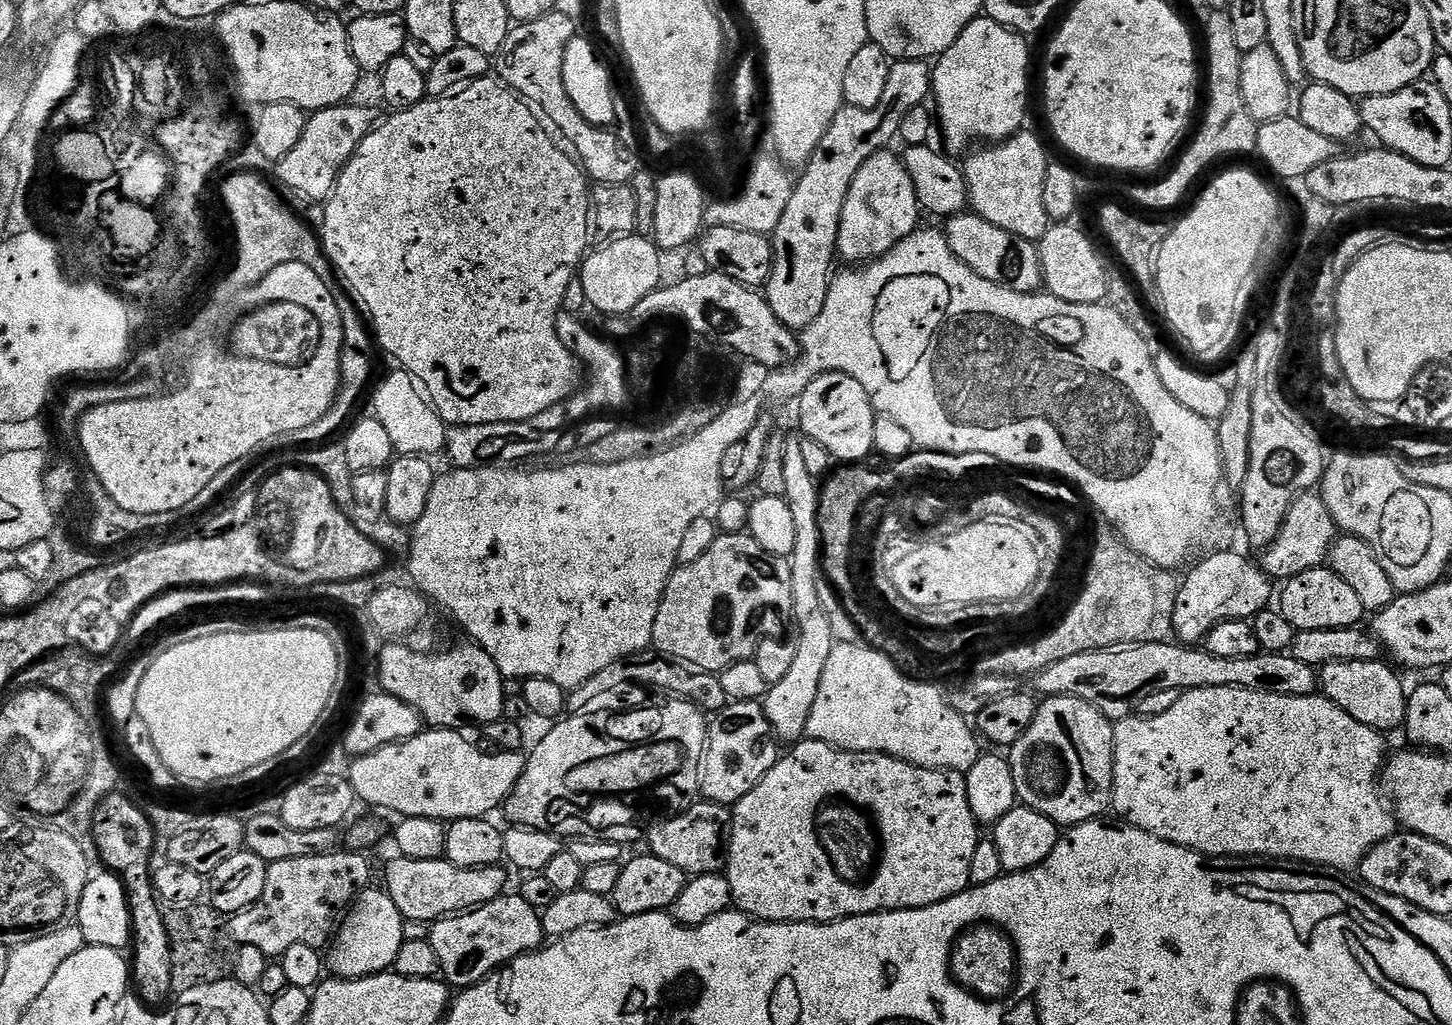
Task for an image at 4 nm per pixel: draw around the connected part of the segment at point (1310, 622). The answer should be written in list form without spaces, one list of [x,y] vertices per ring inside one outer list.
[[[1331,566],[1306,570],[1306,574],[1290,578],[1281,588],[1284,589],[1278,592],[1278,610],[1297,632],[1355,628],[1361,623],[1360,619],[1365,619],[1366,613],[1358,594],[1347,582],[1338,578]]]

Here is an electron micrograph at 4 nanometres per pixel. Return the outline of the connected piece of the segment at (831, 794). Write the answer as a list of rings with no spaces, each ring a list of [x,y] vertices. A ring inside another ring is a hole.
[[[807,738],[789,748],[792,749],[777,759],[758,786],[736,801],[732,808],[732,841],[726,875],[732,891],[732,903],[739,911],[771,924],[830,924],[833,920],[845,920],[847,916],[869,916],[872,912],[902,912],[906,908],[934,906],[969,888],[970,861],[974,859],[974,846],[978,846],[982,838],[982,828],[970,810],[965,773],[919,768],[881,752],[842,752],[826,742]]]

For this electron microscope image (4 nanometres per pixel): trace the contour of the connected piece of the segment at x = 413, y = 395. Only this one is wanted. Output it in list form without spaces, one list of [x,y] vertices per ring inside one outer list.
[[[403,370],[395,371],[377,386],[372,396],[372,408],[376,411],[373,412],[374,419],[382,422],[386,434],[390,434],[393,449],[399,455],[432,458],[435,452],[443,453],[448,443],[449,425],[436,413],[414,377]]]

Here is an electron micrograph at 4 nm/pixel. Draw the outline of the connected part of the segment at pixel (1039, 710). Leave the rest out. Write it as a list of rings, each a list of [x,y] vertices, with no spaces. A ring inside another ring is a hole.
[[[1043,697],[1037,703],[1034,722],[1006,756],[1010,770],[1014,770],[1017,801],[1061,826],[1103,817],[1112,802],[1113,727],[1113,721],[1082,698]]]

